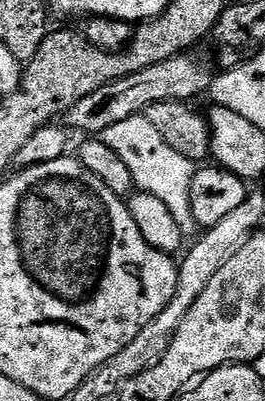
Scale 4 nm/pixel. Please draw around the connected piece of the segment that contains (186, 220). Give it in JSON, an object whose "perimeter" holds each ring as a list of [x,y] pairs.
{"perimeter":[[[142,115],[123,119],[123,123],[115,123],[115,127],[107,127],[103,140],[107,147],[111,147],[111,151],[115,151],[115,155],[119,155],[119,159],[123,159],[123,164],[131,171],[134,186],[140,192],[150,193],[155,195],[155,199],[160,199],[171,211],[171,216],[181,228],[182,234],[189,235],[189,232],[194,232],[187,172],[185,173],[184,169],[186,166],[165,165],[166,154],[159,139],[159,131],[155,131],[155,127],[151,127],[151,123],[147,123],[147,119]]]}

